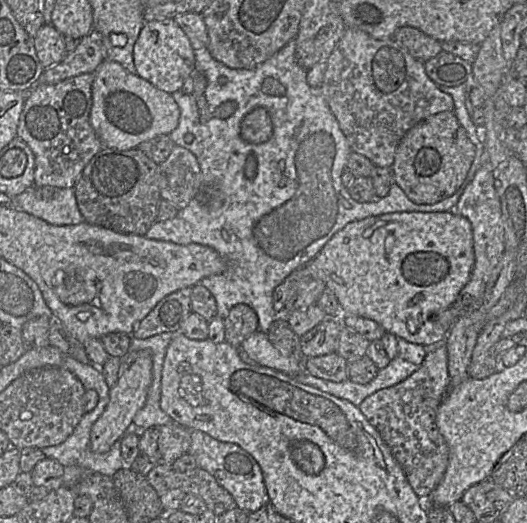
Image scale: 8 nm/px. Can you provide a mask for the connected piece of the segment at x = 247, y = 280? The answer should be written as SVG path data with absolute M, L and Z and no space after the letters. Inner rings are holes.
M292 39L289 41L282 49L280 49L277 53L275 53L272 57L270 57L268 60L263 62L262 64L258 65L255 68L252 69L234 69L230 68L223 63L217 61L208 49L196 51L196 71L201 72L207 79L207 87L205 91L205 96L207 100L207 104L209 107L209 111L211 113L214 113L215 110L221 106L225 102L235 102L236 103L236 109L233 112L231 116L229 116L226 119L220 119L216 117L212 117L207 121L206 123L202 123L200 121L200 114L197 107L197 102L195 97L192 94L184 94L180 90L172 93L171 95L177 102L179 109L180 109L180 118L179 123L177 127L169 133L169 137L175 142L176 145L185 147L189 151L191 151L195 157L198 160L198 163L200 165L201 173L202 173L202 189L199 195L197 195L195 198L193 198L190 203L180 209L175 215L175 217L165 220L165 221L159 221L157 220L151 228L145 233L144 236L146 236L149 239L154 240L160 240L160 241L169 241L180 245L188 245L191 243L197 243L201 245L205 245L208 247L213 248L225 261L226 268L225 270L218 275L209 276L206 278L203 278L199 283L207 288L210 293L213 295L216 301L217 306L217 312L216 317L219 317L221 319L225 319L225 317L228 315L230 309L237 305L237 304L246 304L249 307L251 307L254 312L256 313L258 317L258 330L266 333L270 327L270 324L272 321L279 315L282 314L276 314L273 308L272 304L272 293L274 289L283 282L283 280L291 274L295 269L300 267L301 265L307 263L312 258L314 258L324 247L324 245L333 237L335 233L343 229L348 223L362 220L364 218L370 217L370 216L380 216L387 213L394 213L394 212L441 212L441 211L452 211L455 209L462 193L464 192L466 186L473 180L476 172L478 169L485 163L486 161L486 152L485 147L482 142L482 138L479 138L477 134L477 126L473 123L471 116L466 108L466 98L469 95L470 96L470 90L475 85L472 80L467 80L465 83L458 85L456 87L446 87L444 85L439 85L439 88L441 91L448 93L452 96L454 100L454 113L456 114L459 122L461 125L465 128L470 140L474 143L476 146L476 155L474 158L474 161L470 167L470 170L463 182L463 184L460 186L460 188L450 197L435 203L435 204L428 204L428 205L422 205L422 204L416 204L412 202L407 195L404 193L404 191L396 184L394 183L391 186L390 191L388 194L382 198L373 198L373 200L369 202L357 202L355 201L348 192L348 189L342 184L341 180L341 174L345 168L347 168L347 161L349 158L349 155L351 153L350 145L344 135L344 133L341 131L341 128L339 126L339 123L330 110L327 101L323 95L323 92L320 87L311 87L307 83L307 70L302 68L296 60L296 41L295 39ZM220 76L227 77L227 83L225 85L220 85L218 83L218 78ZM262 107L265 108L272 120L273 124L273 133L271 138L262 143L262 144L252 144L244 141L241 137L240 131L241 131L241 122L245 115L252 111L255 108ZM187 133L192 133L194 135L194 140L191 143L187 143L184 140L184 136Z

